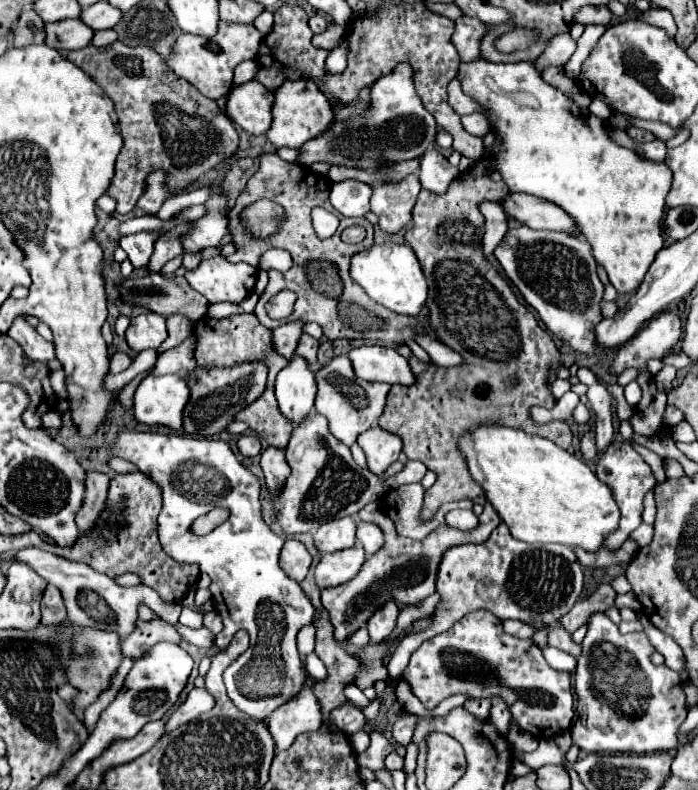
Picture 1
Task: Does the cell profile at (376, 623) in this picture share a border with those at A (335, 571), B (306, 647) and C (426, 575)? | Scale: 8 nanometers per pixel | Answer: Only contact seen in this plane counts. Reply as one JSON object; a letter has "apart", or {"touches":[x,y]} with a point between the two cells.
{"A":"apart","B":"apart","C":{"touches":[381,605]}}

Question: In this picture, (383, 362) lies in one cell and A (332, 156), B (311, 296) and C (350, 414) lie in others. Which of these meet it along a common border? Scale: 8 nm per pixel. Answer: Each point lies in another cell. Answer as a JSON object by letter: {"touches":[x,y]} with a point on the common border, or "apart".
{"A":"apart","B":{"touches":[380,344]},"C":{"touches":[363,378]}}

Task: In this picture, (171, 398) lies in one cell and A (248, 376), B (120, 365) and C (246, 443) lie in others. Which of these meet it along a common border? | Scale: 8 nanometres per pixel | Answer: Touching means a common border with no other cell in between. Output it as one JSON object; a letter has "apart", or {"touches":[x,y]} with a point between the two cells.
{"A":{"touches":[186,403]},"B":"apart","C":"apart"}

